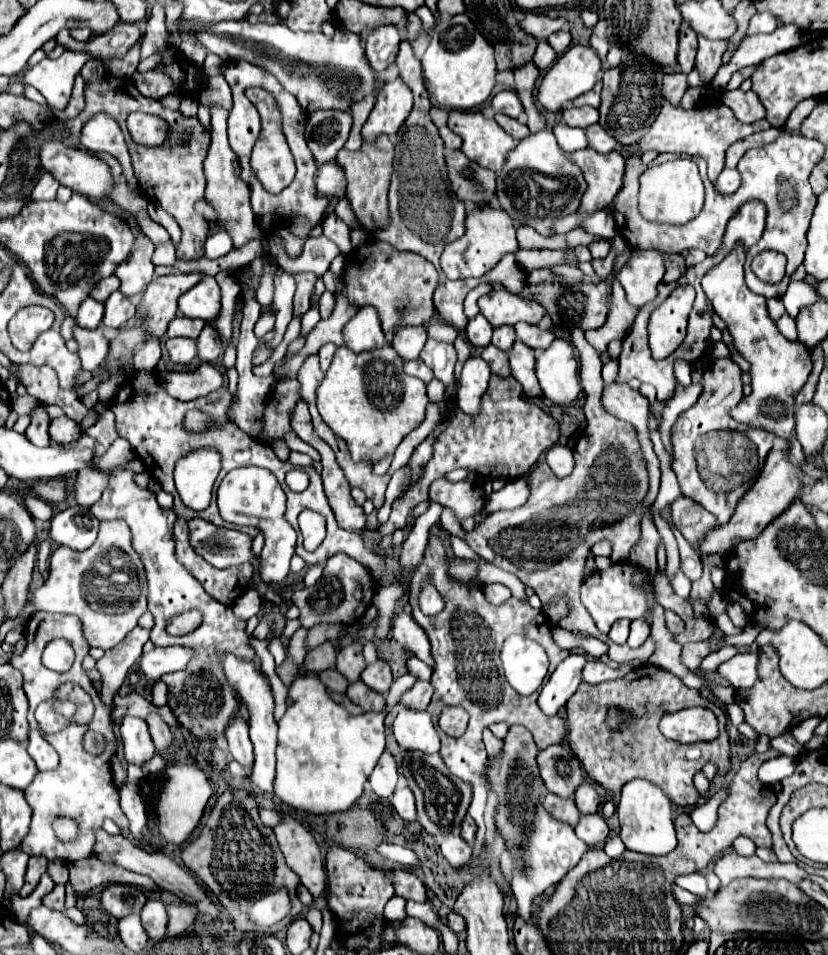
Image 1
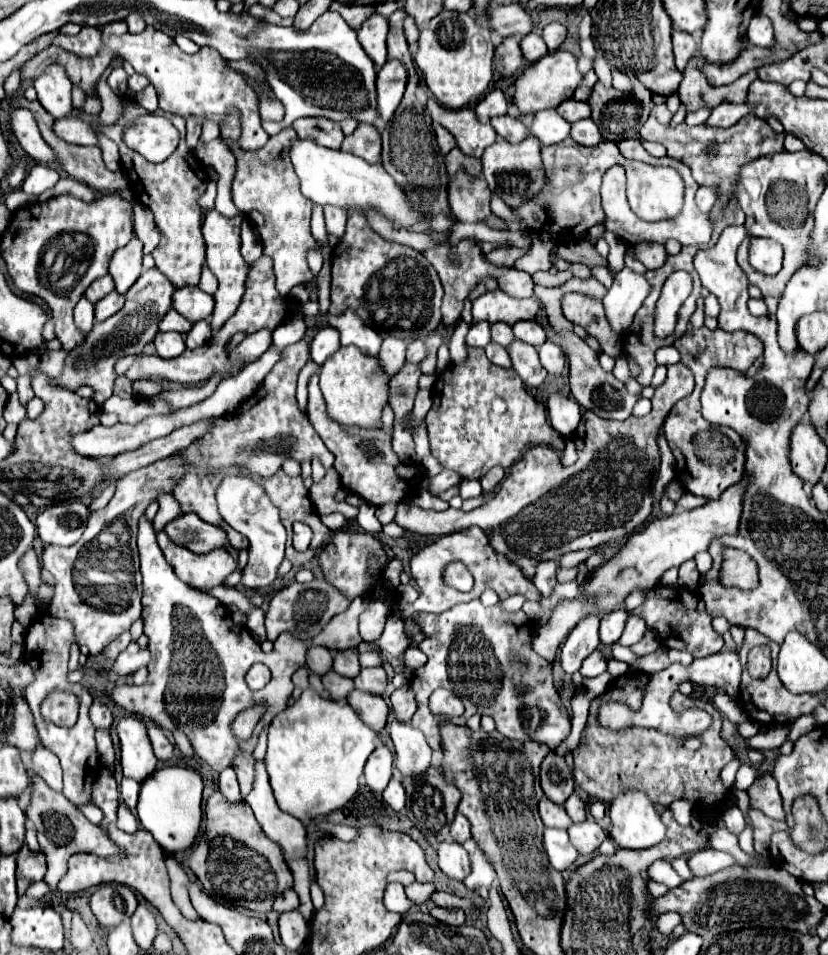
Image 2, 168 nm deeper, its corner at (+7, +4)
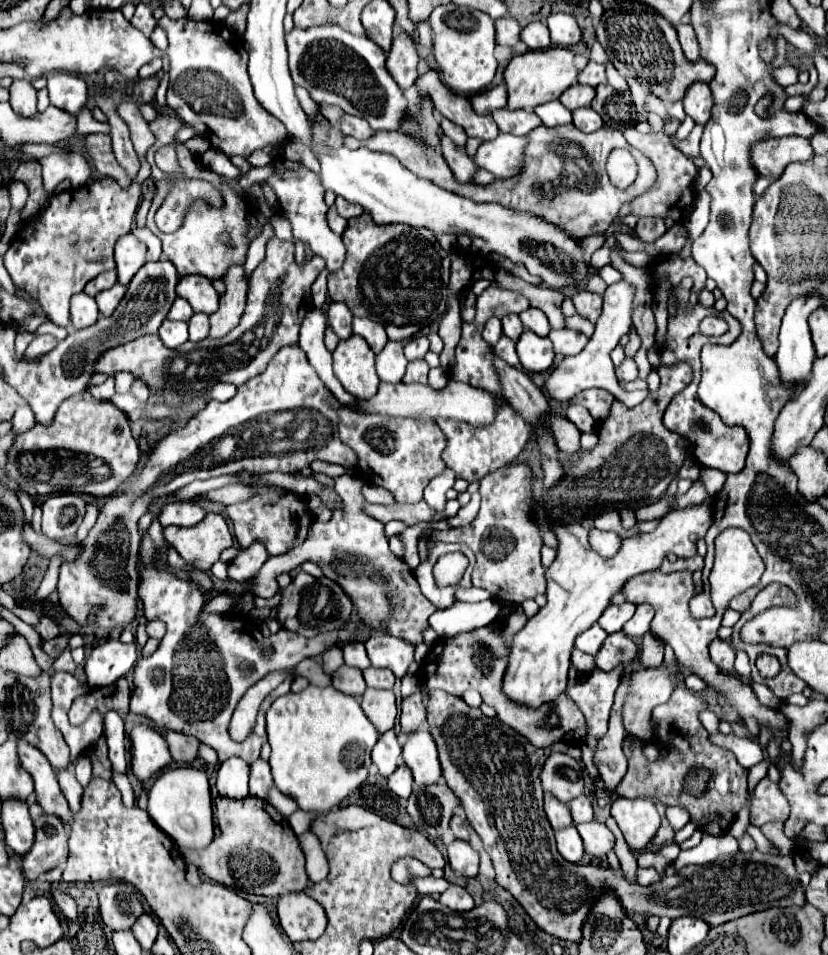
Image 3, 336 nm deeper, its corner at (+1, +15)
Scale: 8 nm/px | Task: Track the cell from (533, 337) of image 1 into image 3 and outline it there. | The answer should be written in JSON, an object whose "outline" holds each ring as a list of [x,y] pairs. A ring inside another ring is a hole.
{"outline":[[[527,309],[527,311],[523,311],[519,317],[521,317],[523,327],[525,327],[527,331],[533,331],[533,333],[537,333],[537,335],[541,335],[541,337],[547,337],[547,335],[549,335],[549,331],[551,331],[549,321],[547,321],[545,313],[541,313],[539,309]]]}

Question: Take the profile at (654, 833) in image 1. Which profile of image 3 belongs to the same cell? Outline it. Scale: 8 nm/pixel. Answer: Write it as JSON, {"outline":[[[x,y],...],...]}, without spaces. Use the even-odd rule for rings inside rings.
{"outline":[[[619,797],[611,805],[611,815],[621,827],[631,851],[643,851],[653,841],[661,817],[649,799]]]}

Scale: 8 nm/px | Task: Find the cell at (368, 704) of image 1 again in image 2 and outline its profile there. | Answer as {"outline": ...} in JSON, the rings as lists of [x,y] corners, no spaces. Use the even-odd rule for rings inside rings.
{"outline":[[[355,688],[355,690],[349,692],[347,702],[367,726],[371,726],[375,732],[383,730],[387,716],[389,716],[389,708],[387,708],[387,704],[381,696],[369,694],[369,692],[359,692]]]}

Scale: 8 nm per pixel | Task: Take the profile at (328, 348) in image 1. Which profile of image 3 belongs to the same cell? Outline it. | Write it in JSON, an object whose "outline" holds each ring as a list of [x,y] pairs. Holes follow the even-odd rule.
{"outline":[[[331,303],[329,311],[327,311],[327,319],[329,319],[329,325],[333,327],[333,331],[337,333],[339,339],[349,339],[351,337],[353,315],[351,315],[351,311],[345,303]]]}

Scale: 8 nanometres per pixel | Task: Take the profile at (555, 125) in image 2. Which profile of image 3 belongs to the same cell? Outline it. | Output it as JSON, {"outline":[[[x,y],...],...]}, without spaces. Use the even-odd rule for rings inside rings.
{"outline":[[[551,101],[541,107],[535,107],[535,113],[543,121],[543,125],[547,125],[547,127],[571,123],[571,111],[567,107],[563,107],[561,101]]]}

